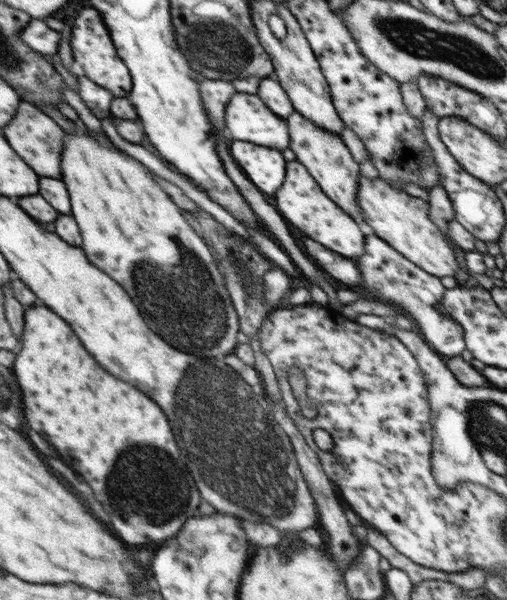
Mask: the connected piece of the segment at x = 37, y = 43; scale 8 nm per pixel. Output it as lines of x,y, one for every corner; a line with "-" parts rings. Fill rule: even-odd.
31,20
20,33
20,38
32,49
43,55
52,56
58,54
58,43
62,39
59,31
51,29
45,20

